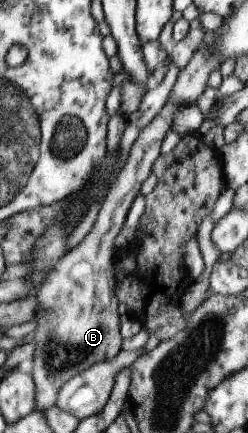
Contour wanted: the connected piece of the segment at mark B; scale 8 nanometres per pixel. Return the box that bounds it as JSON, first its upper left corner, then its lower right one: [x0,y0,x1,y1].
[31,32,224,412]

